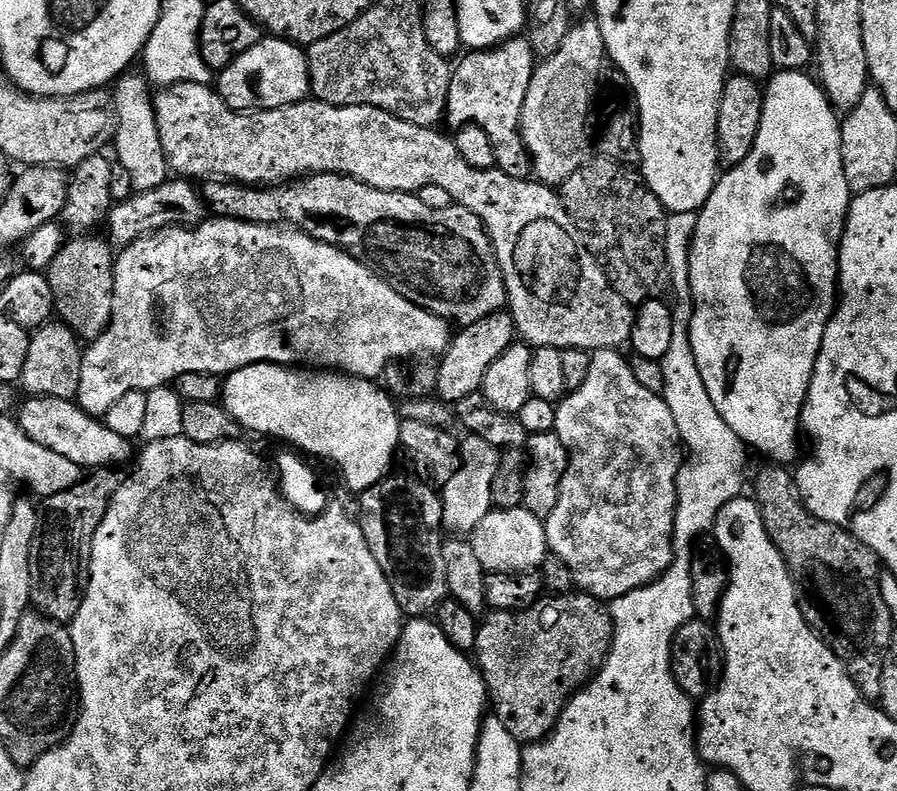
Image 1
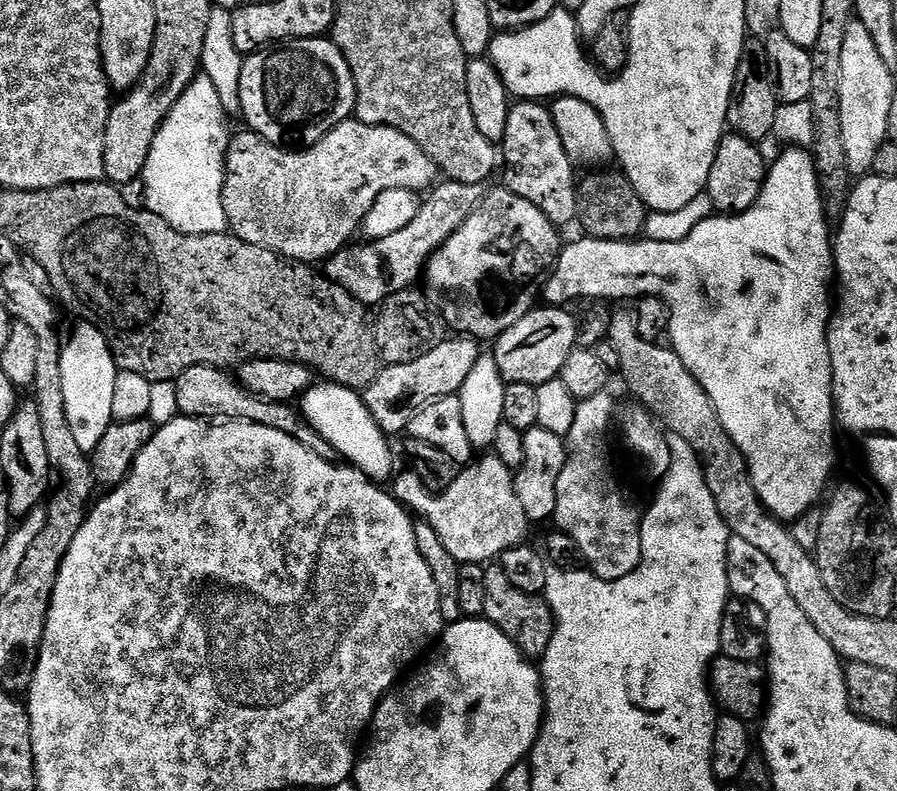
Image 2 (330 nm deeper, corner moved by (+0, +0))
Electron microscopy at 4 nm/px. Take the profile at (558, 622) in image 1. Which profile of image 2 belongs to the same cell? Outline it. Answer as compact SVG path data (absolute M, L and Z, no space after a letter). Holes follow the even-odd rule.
M499 562L489 563L484 573L486 574L486 606L483 619L498 626L498 630L502 630L502 634L506 634L506 638L510 638L510 642L514 642L514 646L518 646L518 650L525 656L543 657L550 646L550 638L556 632L556 618L552 615L552 607L549 606L548 601L540 596L531 596L518 590L518 586L514 586L514 582L506 578L506 570L502 570Z

